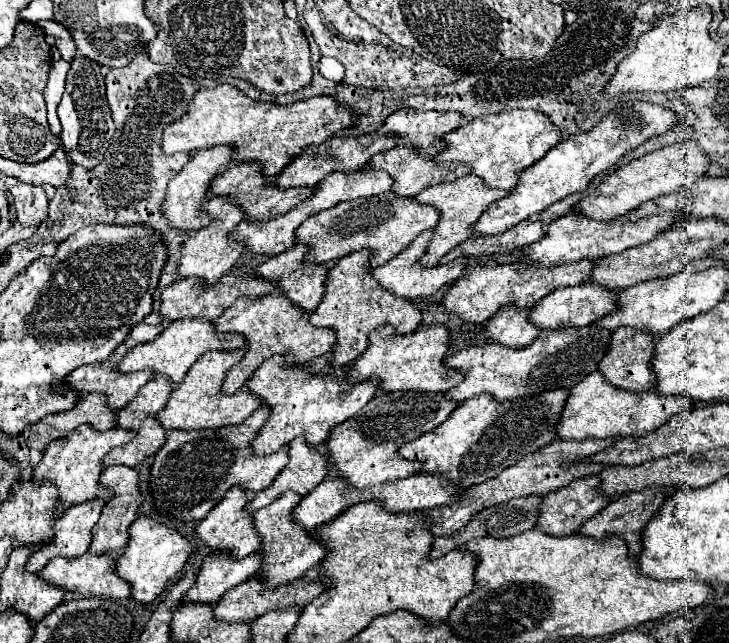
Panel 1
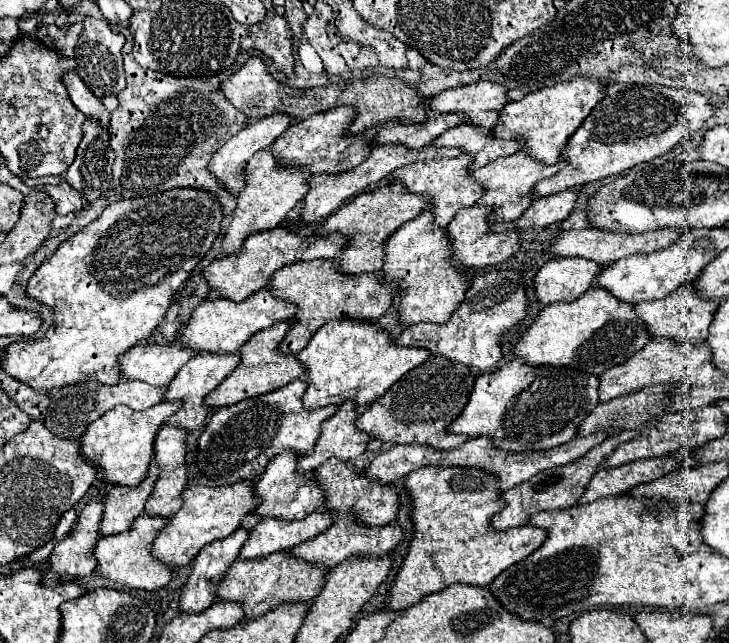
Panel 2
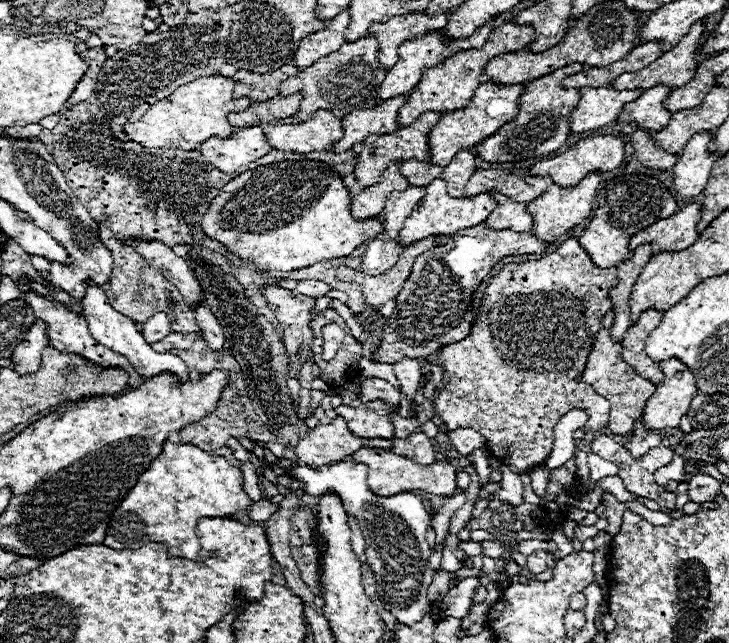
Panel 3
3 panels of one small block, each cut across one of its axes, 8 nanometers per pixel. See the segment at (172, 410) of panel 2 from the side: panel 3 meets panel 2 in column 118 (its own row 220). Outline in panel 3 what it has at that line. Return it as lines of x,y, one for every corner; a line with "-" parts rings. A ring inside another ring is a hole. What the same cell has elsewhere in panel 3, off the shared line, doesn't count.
434,180
430,182
430,186
426,188
426,196
420,200
420,206
414,208
414,212
410,214
410,218
404,222
404,228
400,230
400,244
402,246
410,246
418,240
424,240
428,236
448,236
452,238
452,234
472,228
476,224
486,222
488,214
496,208
496,202
490,198
490,194
478,194
472,198
452,198
446,192
446,182
444,180

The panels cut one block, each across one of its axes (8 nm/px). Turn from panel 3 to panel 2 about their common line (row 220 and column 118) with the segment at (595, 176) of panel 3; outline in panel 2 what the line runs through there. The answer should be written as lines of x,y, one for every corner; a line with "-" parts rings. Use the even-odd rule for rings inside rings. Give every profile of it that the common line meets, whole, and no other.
142,514
140,520
136,520
136,524
128,532
100,538
94,548
94,556
98,560
96,570
102,572
106,578
136,590
160,590
162,586
170,584
172,576
176,574
176,568
168,568
168,564
152,556
152,540
158,536
162,528
166,528
166,524
168,518

